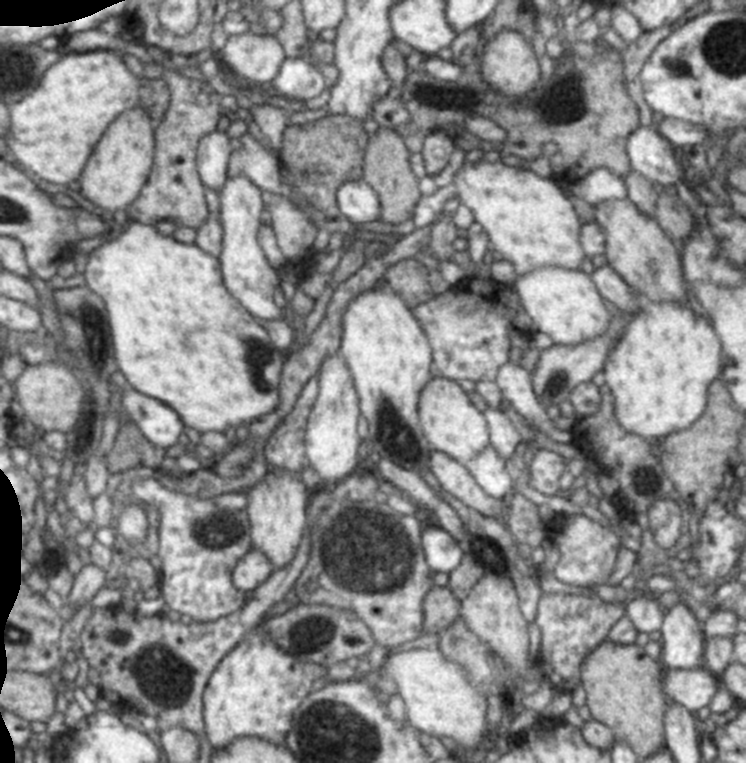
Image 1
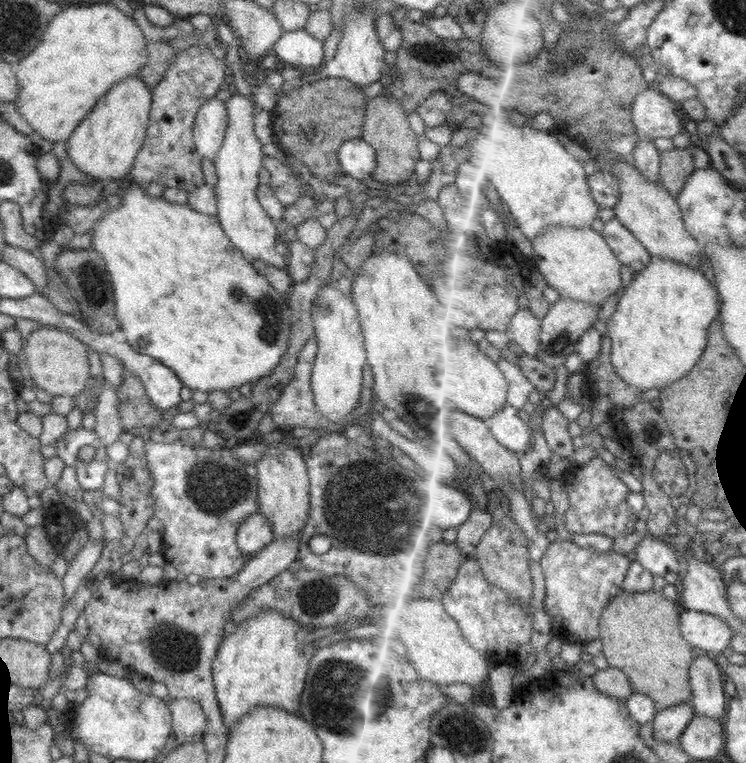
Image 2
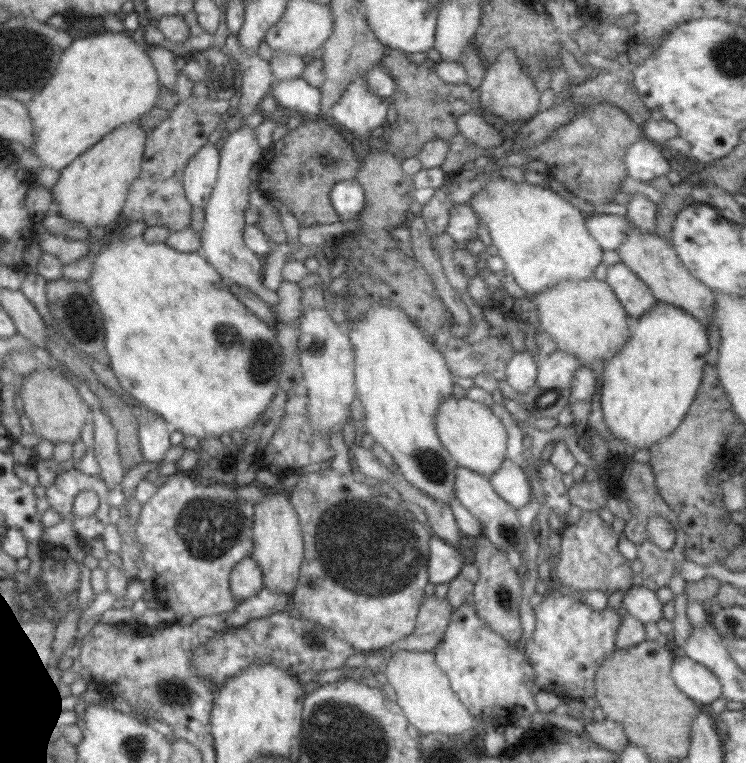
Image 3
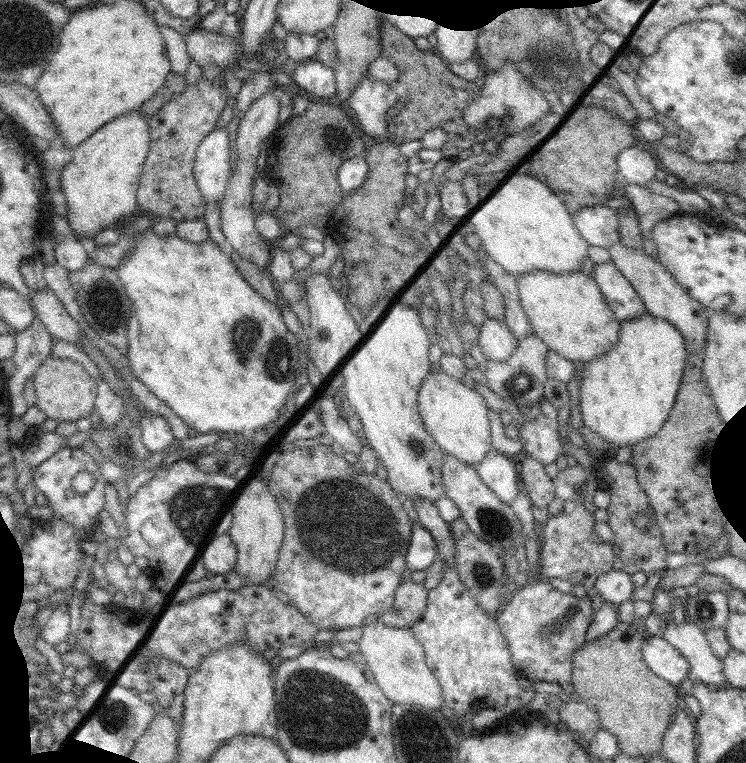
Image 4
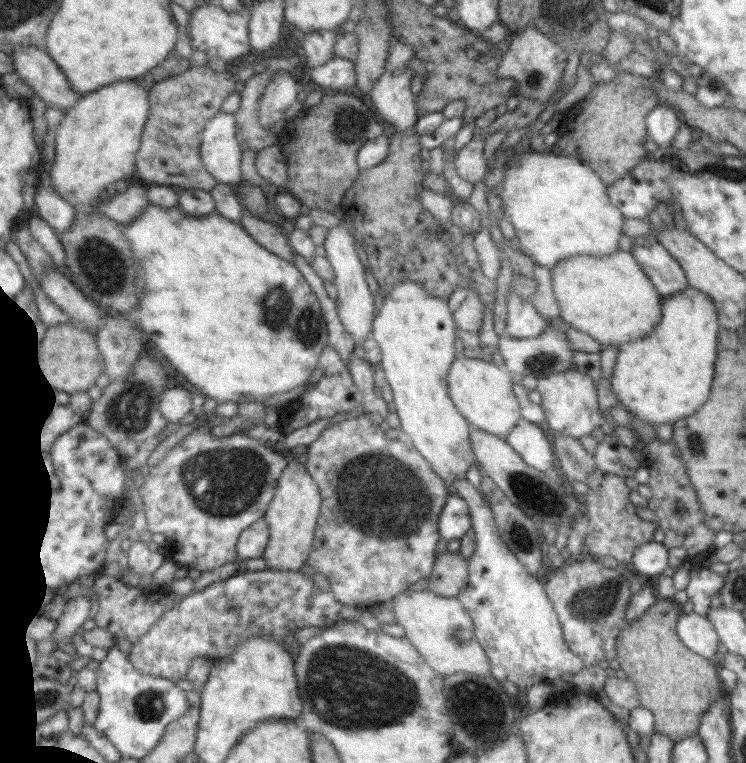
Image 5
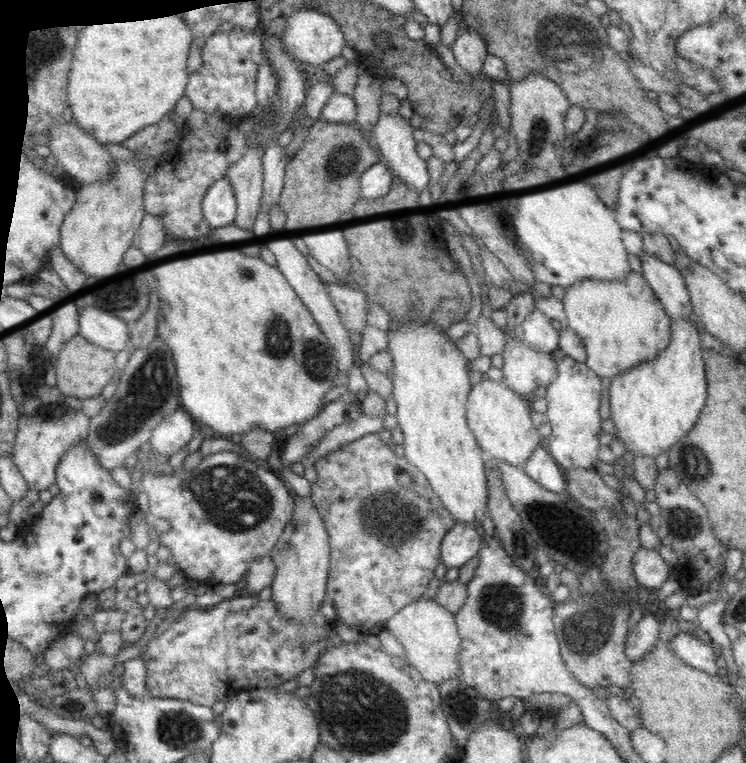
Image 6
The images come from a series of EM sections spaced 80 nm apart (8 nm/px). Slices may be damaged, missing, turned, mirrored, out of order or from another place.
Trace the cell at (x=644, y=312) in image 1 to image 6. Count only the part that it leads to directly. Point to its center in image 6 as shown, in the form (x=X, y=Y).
(x=655, y=404)

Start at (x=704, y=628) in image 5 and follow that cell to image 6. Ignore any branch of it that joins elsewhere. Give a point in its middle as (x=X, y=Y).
(x=698, y=655)

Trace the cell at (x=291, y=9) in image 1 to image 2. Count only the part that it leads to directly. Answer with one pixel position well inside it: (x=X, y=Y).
(x=291, y=12)

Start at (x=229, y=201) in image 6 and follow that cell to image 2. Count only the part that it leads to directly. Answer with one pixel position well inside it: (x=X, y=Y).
(x=210, y=128)

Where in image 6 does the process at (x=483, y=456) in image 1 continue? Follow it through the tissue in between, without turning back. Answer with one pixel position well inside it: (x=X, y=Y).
(x=541, y=468)

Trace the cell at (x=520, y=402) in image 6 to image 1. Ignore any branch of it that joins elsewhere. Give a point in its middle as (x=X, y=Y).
(x=451, y=426)

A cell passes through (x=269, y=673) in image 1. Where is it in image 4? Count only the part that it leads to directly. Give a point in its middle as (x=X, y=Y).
(x=233, y=694)

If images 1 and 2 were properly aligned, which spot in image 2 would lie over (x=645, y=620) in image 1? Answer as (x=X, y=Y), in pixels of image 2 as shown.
(x=661, y=564)

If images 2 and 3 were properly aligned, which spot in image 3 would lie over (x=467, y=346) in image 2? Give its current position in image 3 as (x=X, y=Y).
(x=464, y=397)

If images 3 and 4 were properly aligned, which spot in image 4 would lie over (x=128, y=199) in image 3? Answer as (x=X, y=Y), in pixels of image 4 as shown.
(x=143, y=183)

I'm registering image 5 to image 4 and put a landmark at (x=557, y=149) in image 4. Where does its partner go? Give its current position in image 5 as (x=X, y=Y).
(x=592, y=116)

